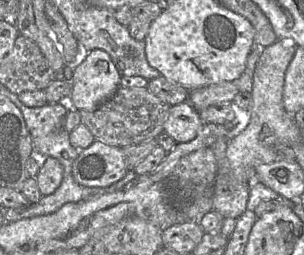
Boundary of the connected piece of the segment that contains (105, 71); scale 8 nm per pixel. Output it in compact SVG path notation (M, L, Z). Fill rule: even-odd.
M102 49L91 50L85 60L74 69L70 96L65 103L78 111L93 111L115 94L120 87L121 77L107 52Z

